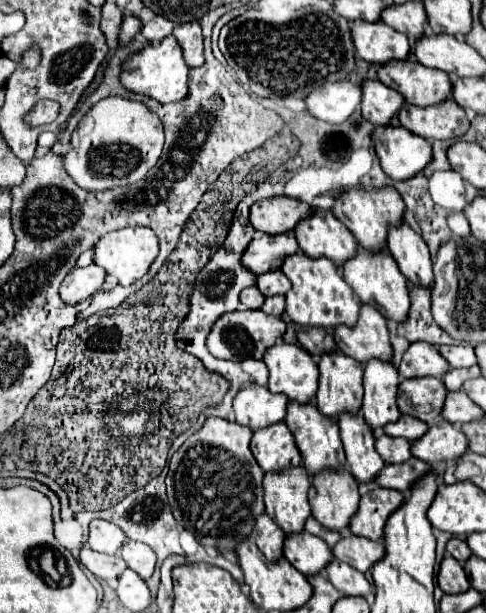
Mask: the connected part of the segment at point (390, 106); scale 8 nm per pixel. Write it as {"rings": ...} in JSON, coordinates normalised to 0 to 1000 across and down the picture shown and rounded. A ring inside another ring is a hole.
{"rings":[[[782,132],[745,135],[745,191],[774,207],[802,204],[807,191],[827,178],[831,162],[819,148],[794,142]]]}

